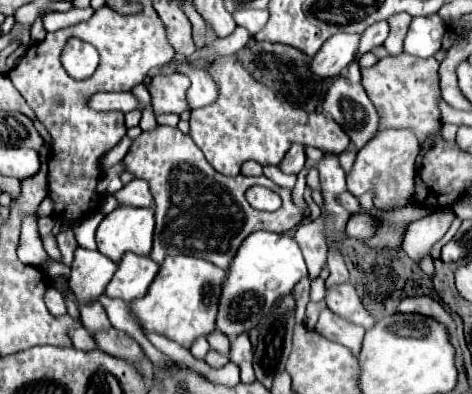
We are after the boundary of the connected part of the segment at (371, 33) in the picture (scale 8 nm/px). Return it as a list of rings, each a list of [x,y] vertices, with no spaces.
[[[379,21],[379,23],[371,25],[369,29],[365,29],[361,33],[361,41],[359,41],[359,47],[357,47],[357,57],[361,57],[363,53],[371,51],[377,45],[383,45],[383,41],[387,39],[387,33],[389,33],[389,27],[387,27],[385,21]]]

